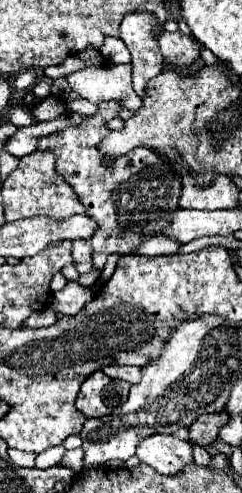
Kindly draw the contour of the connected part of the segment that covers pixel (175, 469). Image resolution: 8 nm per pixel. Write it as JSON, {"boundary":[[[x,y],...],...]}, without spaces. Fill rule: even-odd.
{"boundary":[[[155,434],[139,442],[137,456],[161,474],[181,474],[187,464],[195,464],[191,446],[169,434]]]}

